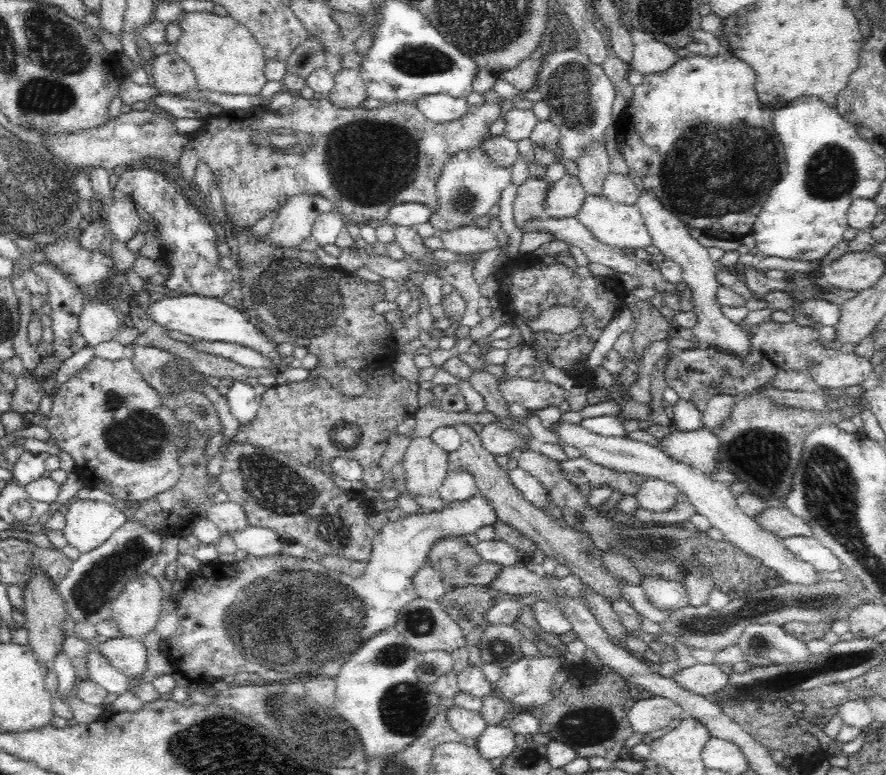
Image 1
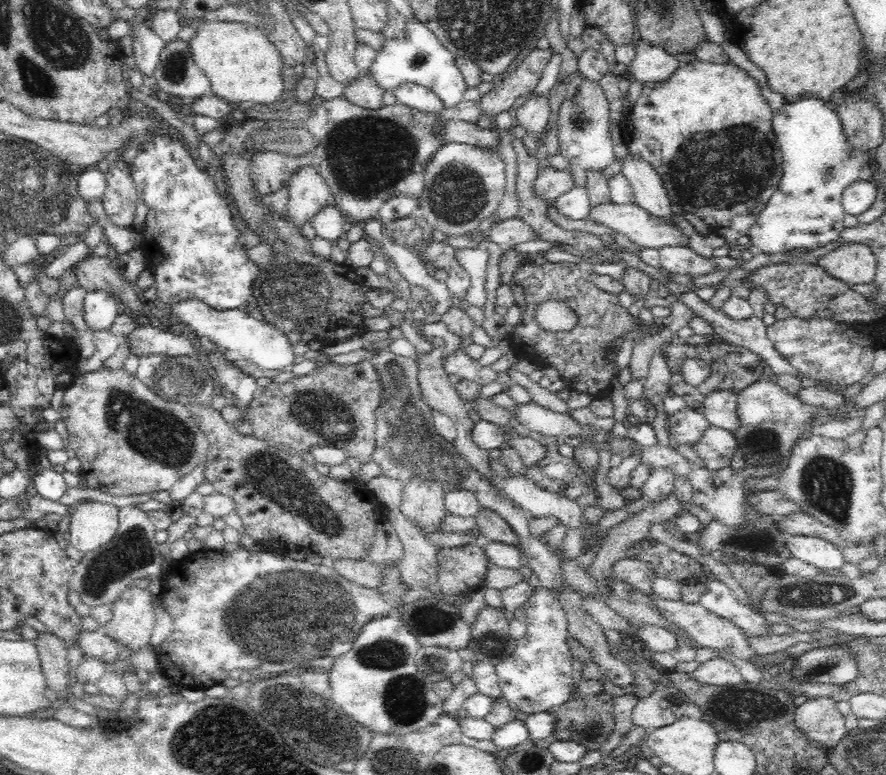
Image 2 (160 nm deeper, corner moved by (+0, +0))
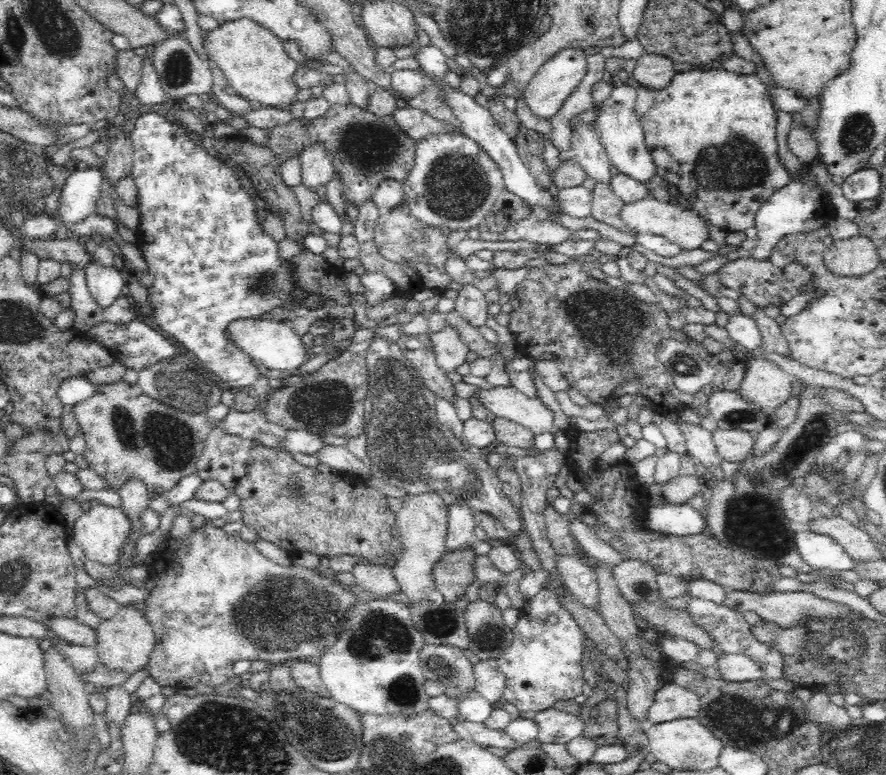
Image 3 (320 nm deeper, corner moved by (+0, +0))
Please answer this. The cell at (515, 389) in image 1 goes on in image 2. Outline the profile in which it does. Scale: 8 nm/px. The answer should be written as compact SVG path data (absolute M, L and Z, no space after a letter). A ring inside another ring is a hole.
M462 344L458 351L443 360L443 370L446 373L457 374L461 380L467 379L482 387L498 378L497 372L491 370L490 367L482 367L477 360L470 358L465 353L465 348L466 346Z

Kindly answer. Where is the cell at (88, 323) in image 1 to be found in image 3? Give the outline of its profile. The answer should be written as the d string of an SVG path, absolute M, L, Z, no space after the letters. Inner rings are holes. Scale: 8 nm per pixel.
M94 261L85 266L84 273L93 302L96 302L96 306L100 307L100 310L110 306L123 292L124 277L116 267L103 266Z

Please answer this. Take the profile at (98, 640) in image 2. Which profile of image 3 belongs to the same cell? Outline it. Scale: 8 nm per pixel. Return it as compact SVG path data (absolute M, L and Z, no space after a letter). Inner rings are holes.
M56 618L48 620L45 625L46 628L52 630L61 641L65 641L68 644L88 647L94 647L98 644L96 630L80 623L76 618Z

